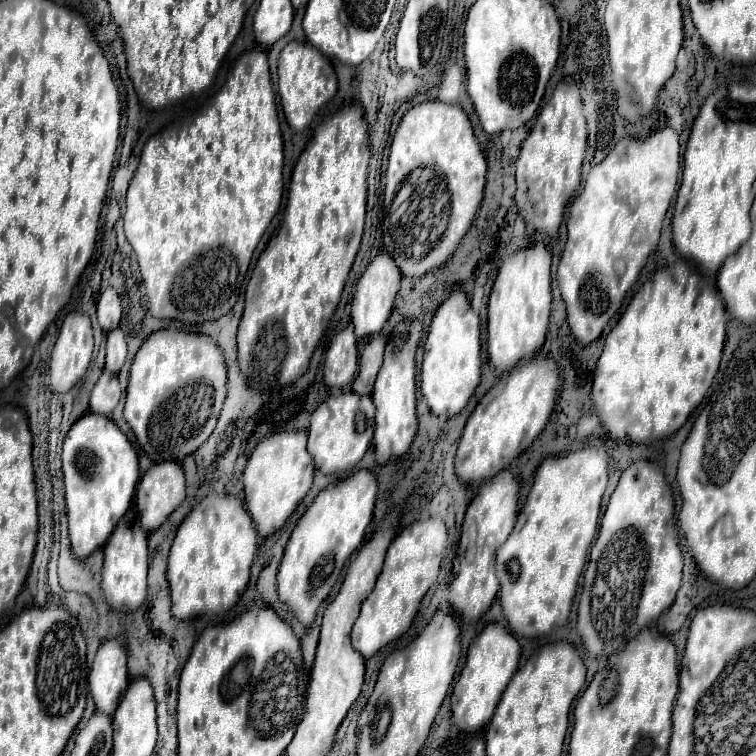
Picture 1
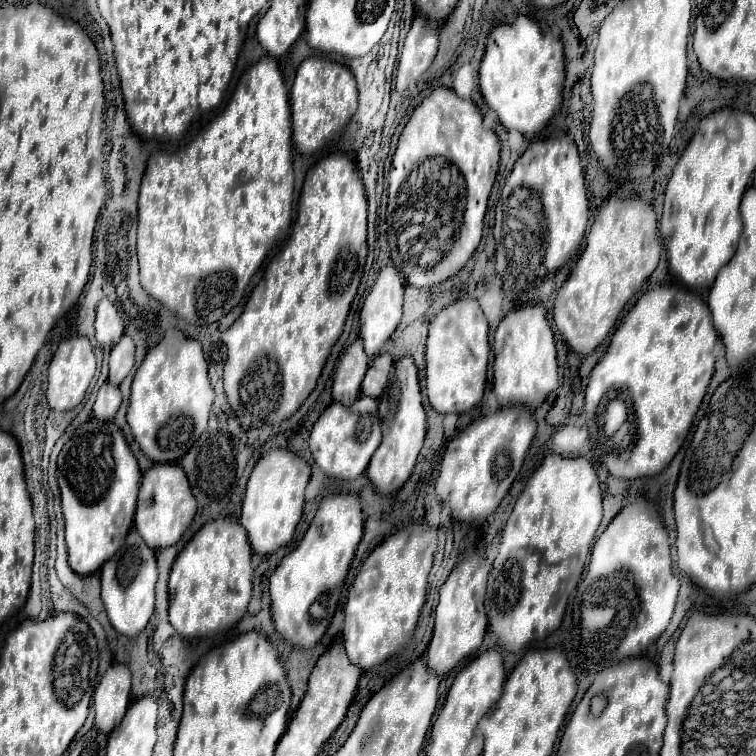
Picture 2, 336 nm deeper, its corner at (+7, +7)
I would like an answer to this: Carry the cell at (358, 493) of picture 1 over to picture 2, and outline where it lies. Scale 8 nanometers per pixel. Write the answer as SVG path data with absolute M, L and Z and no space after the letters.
M329 495L321 501L317 515L303 541L279 563L271 575L271 609L279 635L301 649L313 649L325 635L337 609L351 559L363 535L361 503L353 495Z

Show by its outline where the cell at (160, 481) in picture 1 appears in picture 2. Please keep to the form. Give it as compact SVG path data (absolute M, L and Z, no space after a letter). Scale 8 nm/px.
M175 463L153 465L141 481L137 511L135 511L135 529L153 549L165 549L177 543L183 533L189 529L197 511L197 501L191 493L189 481L185 479L185 471L181 471Z

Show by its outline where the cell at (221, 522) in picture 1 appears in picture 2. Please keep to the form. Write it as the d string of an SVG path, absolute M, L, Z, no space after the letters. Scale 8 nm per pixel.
M213 519L193 535L177 555L169 577L169 621L183 639L213 637L219 631L229 631L241 621L251 601L251 561L253 551L247 531L235 519Z

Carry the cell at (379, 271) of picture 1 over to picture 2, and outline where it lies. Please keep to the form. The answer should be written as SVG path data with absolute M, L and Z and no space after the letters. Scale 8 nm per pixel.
M387 265L381 269L371 293L367 295L363 309L361 309L361 339L365 343L365 353L369 357L375 357L383 343L393 335L393 331L397 329L399 321L401 321L401 309L403 309L403 287L405 287L405 279L399 275L399 271L393 265Z

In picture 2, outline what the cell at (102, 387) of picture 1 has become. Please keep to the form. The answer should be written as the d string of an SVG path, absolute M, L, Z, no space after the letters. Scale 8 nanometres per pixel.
M109 381L99 389L99 395L97 395L97 401L93 405L93 415L95 419L103 419L103 421L111 421L117 413L121 405L121 391L119 387L111 385Z

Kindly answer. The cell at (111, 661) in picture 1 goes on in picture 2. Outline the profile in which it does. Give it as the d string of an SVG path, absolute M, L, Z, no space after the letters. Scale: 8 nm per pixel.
M115 663L107 669L93 693L95 727L101 733L111 733L127 713L131 701L131 671L127 665Z

